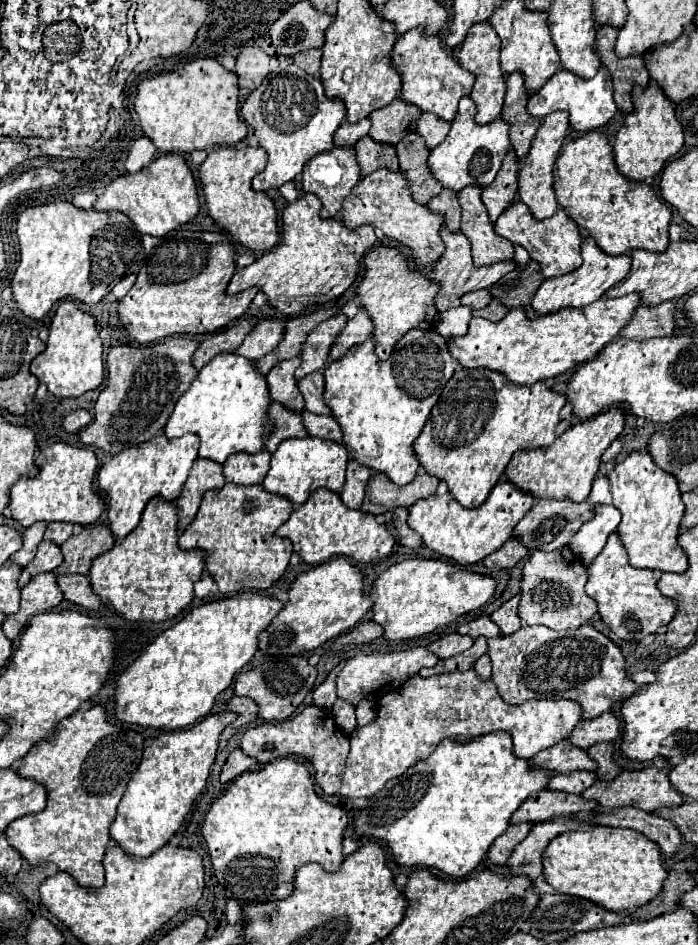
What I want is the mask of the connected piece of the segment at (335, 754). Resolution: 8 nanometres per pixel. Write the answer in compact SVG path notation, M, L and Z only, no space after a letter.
M306 706L300 714L284 722L262 722L254 728L248 728L240 744L246 756L252 756L262 764L268 764L272 760L286 758L286 756L294 756L298 760L310 762L314 768L316 782L322 786L326 794L338 794L340 790L342 772L348 758L348 746L350 746L350 740L342 730L338 730L332 714L318 706Z

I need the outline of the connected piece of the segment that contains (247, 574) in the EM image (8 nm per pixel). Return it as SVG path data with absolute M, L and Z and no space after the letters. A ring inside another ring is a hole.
M224 484L220 490L208 490L194 522L182 532L180 546L184 550L208 550L208 574L214 576L224 596L244 590L266 590L284 574L294 552L288 538L276 536L276 528L288 520L292 510L294 504L290 500L266 492L262 484Z

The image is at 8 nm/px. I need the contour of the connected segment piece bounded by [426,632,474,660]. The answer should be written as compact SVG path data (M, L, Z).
M452 632L452 634L446 634L440 640L428 644L426 648L444 660L444 658L450 658L454 654L460 654L460 652L468 650L472 644L474 644L472 638L468 638L464 634L458 634L458 632Z

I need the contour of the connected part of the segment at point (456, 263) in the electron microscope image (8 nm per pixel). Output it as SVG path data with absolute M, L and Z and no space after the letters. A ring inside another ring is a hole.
M442 226L440 230L442 234L442 240L446 244L444 248L444 254L440 256L434 272L430 274L430 278L438 284L442 284L442 290L440 294L436 296L436 308L440 312L448 310L448 308L456 308L460 306L460 296L466 294L466 292L472 292L472 290L480 290L480 288L490 288L492 284L496 284L504 274L512 272L516 268L516 260L512 262L496 262L492 266L482 266L482 268L476 268L472 264L472 244L468 242L468 238L460 232L452 232L448 230L448 226Z

